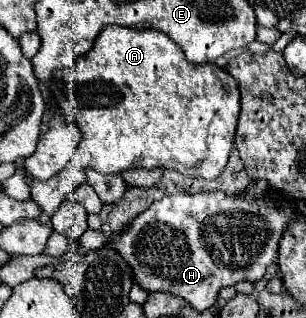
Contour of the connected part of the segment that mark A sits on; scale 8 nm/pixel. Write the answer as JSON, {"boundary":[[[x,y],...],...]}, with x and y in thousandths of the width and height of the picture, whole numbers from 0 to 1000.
{"boundary":[[[353,82],[327,101],[327,113],[307,132],[307,151],[268,176],[248,182],[248,208],[242,220],[196,220],[183,233],[183,252],[170,264],[170,302],[176,314],[196,321],[196,340],[209,346],[222,377],[248,377],[261,390],[268,409],[268,434],[255,453],[255,478],[242,484],[242,497],[229,503],[229,516],[216,528],[203,528],[203,541],[190,541],[176,553],[176,566],[124,569],[108,563],[82,535],[82,569],[98,588],[105,629],[137,654],[137,679],[124,679],[131,704],[150,704],[157,717],[170,717],[170,673],[190,660],[190,648],[222,623],[229,604],[242,604],[261,579],[281,572],[281,528],[307,528],[320,541],[346,541],[346,547],[379,547],[379,541],[405,541],[425,528],[529,528],[529,535],[575,535],[601,553],[654,553],[654,560],[680,560],[699,566],[706,553],[719,553],[719,541],[739,528],[745,516],[745,491],[758,478],[765,459],[765,421],[771,421],[771,396],[778,396],[778,358],[784,358],[784,289],[778,289],[778,258],[719,208],[706,201],[621,201],[595,164],[595,151],[582,151],[582,138],[569,138],[569,126],[556,126],[556,113],[542,113],[536,101],[516,94],[438,94],[438,88],[405,88],[405,82]]]}

